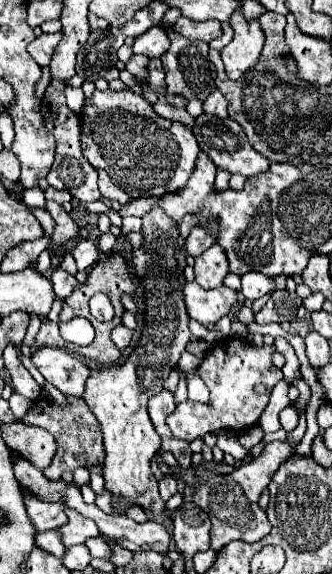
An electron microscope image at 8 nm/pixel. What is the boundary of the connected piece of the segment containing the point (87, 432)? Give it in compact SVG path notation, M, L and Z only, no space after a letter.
M65 395L67 403L55 403L49 397L39 397L33 401L33 405L23 415L23 425L39 425L53 433L57 441L57 455L53 457L51 465L43 471L43 475L49 481L59 481L63 471L75 471L79 467L85 469L103 469L103 441L99 433L99 421L95 421L95 415L91 413L89 405L81 397Z

